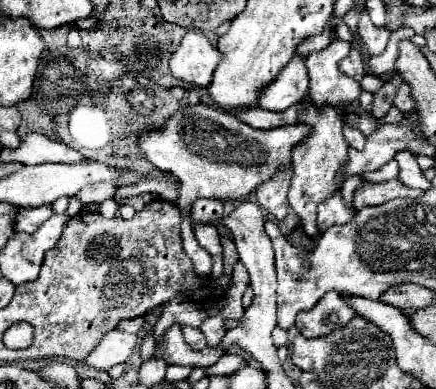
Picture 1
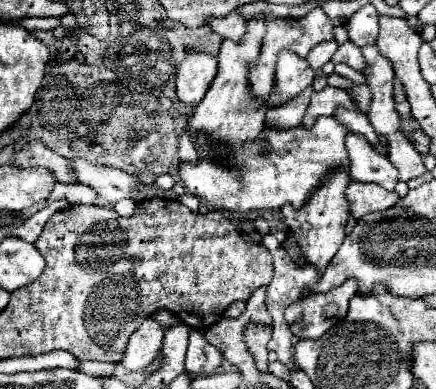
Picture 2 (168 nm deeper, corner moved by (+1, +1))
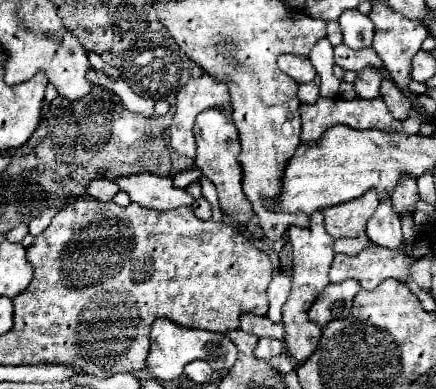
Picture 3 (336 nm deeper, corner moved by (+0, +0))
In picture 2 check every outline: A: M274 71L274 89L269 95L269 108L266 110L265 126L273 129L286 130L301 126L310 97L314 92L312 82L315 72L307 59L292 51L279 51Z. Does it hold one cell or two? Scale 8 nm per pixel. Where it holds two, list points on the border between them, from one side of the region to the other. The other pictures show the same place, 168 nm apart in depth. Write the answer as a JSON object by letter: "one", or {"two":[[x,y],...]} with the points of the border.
{"A":{"two":[[311,86],[308,86],[301,93],[279,105],[269,105]]}}

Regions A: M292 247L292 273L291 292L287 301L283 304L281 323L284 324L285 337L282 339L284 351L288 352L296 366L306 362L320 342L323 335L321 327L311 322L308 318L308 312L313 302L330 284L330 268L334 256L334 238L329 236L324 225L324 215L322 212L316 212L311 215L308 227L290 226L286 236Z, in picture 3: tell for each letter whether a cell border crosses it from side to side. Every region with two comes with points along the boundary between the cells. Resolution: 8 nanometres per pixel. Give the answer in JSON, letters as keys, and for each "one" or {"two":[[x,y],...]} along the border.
{"A":"one"}

